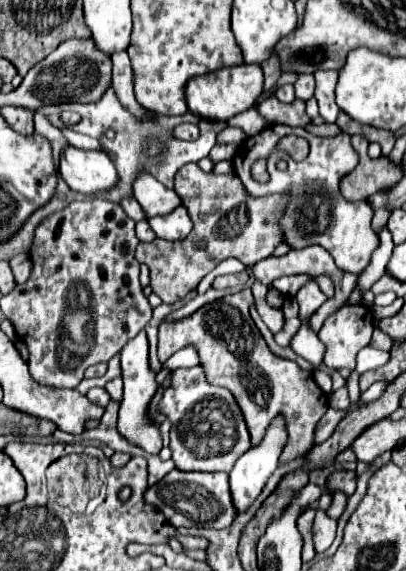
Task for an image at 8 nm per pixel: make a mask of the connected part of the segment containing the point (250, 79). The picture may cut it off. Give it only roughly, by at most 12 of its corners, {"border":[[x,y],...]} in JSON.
{"border":[[260,65],[190,79],[188,109],[228,121],[264,89]]}

